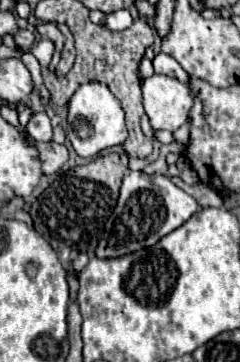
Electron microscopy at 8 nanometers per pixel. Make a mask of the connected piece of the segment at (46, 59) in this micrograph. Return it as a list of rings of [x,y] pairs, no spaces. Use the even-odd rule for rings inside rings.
[[[43,38],[34,44],[31,51],[39,61],[40,66],[45,68],[48,67],[51,62],[54,53],[54,44],[49,39]]]

